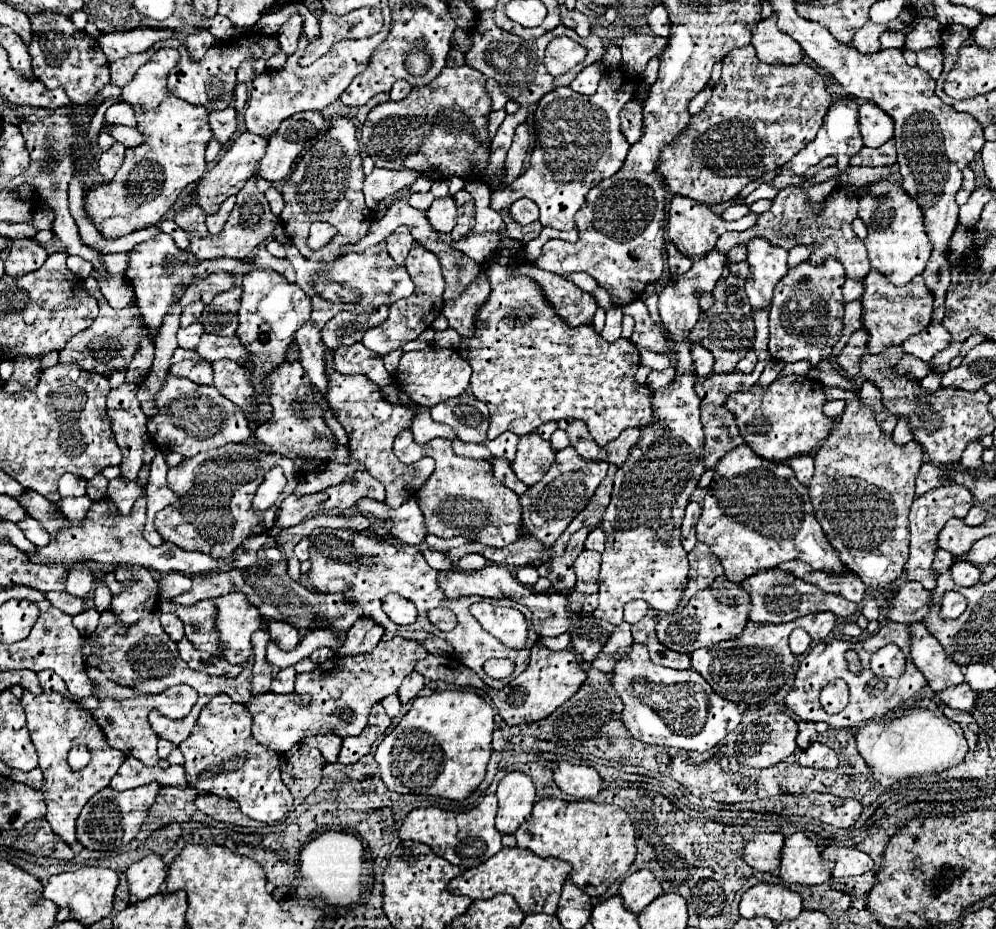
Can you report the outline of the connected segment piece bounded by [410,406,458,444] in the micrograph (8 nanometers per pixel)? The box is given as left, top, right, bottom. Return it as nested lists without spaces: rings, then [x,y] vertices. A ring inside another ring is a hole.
[[[422,408],[416,412],[416,420],[412,420],[412,426],[410,426],[412,434],[414,434],[414,440],[418,444],[424,444],[424,442],[430,442],[434,438],[446,438],[446,440],[456,440],[456,432],[448,426],[448,424],[438,424],[430,418],[430,410],[428,408]]]

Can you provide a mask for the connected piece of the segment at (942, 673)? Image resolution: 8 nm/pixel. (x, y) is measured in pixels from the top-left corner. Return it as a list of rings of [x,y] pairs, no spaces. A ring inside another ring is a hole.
[[[922,622],[908,624],[910,628],[910,656],[914,666],[924,674],[928,686],[940,692],[964,682],[964,674],[952,658],[946,656],[942,644],[922,626]]]

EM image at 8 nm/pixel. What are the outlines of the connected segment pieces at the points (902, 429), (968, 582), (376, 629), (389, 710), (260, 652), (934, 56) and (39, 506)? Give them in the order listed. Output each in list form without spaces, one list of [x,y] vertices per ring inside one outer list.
[[[902,416],[902,418],[898,420],[898,426],[896,426],[896,430],[894,430],[894,440],[896,440],[898,444],[904,444],[904,442],[914,440],[914,434],[912,434],[912,430],[910,430],[910,426],[908,426],[908,418],[906,418],[906,416]]]
[[[956,562],[950,568],[950,574],[960,586],[976,586],[980,582],[980,570],[970,562]]]
[[[358,618],[354,626],[346,632],[346,640],[342,648],[336,652],[340,656],[352,656],[352,654],[364,654],[374,650],[374,646],[380,642],[384,634],[384,628],[372,622],[370,618]]]
[[[396,694],[386,696],[386,698],[382,700],[382,706],[384,706],[384,710],[386,710],[386,714],[388,714],[390,718],[396,718],[396,716],[400,714],[400,708],[402,708],[402,704],[400,704],[400,700],[398,700]]]
[[[262,628],[262,630],[256,630],[252,634],[252,648],[254,648],[254,660],[256,662],[266,662],[266,648],[268,648],[268,632]]]
[[[940,46],[920,50],[918,52],[918,66],[922,70],[926,70],[934,80],[938,80],[940,72],[942,72],[942,66],[944,66],[944,56],[942,56]]]
[[[26,490],[26,492],[24,492],[24,498],[20,498],[18,502],[20,502],[20,506],[24,508],[24,512],[26,512],[28,516],[40,520],[52,536],[56,534],[56,530],[60,530],[60,520],[56,520],[54,514],[50,512],[50,506],[52,506],[50,500],[46,500],[44,496],[40,496],[40,494],[34,492],[34,490]]]

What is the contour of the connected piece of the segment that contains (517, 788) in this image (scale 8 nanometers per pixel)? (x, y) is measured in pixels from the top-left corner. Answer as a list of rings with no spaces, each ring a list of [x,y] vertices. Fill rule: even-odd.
[[[510,772],[500,780],[496,796],[500,802],[496,828],[500,834],[514,834],[518,826],[532,816],[536,788],[524,772]]]

